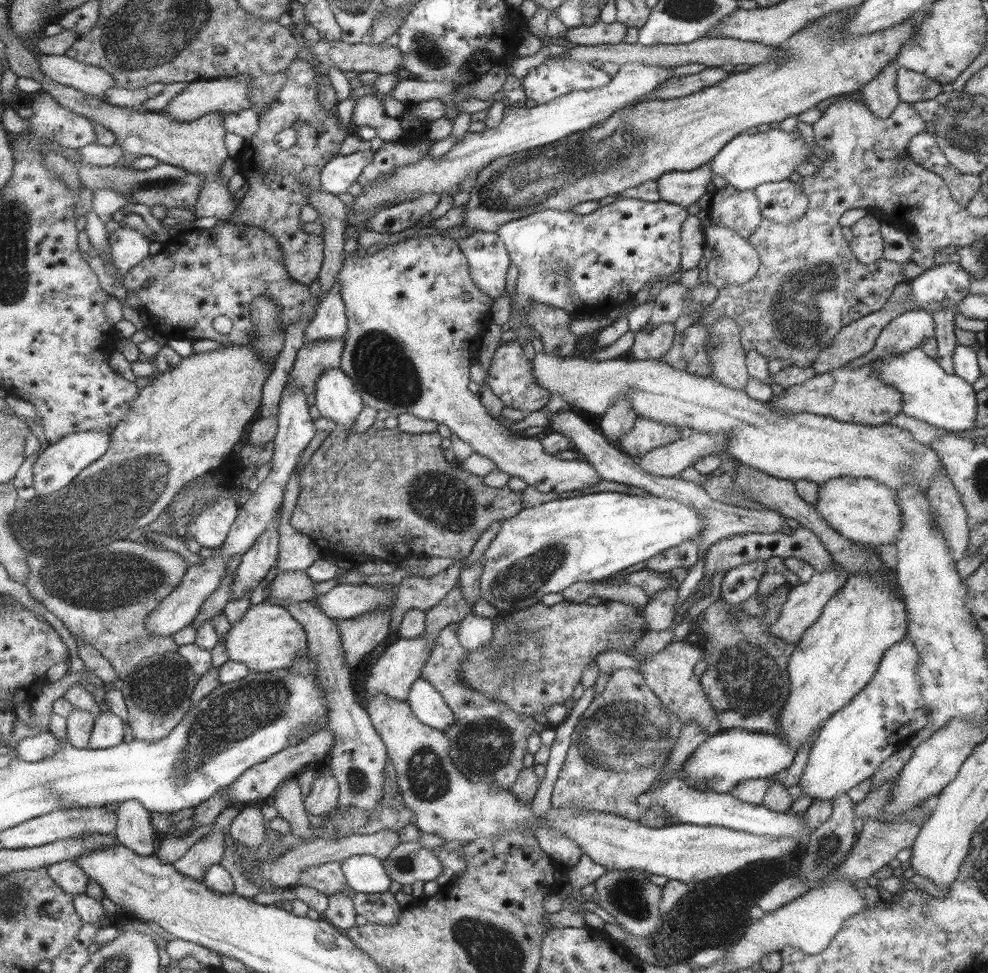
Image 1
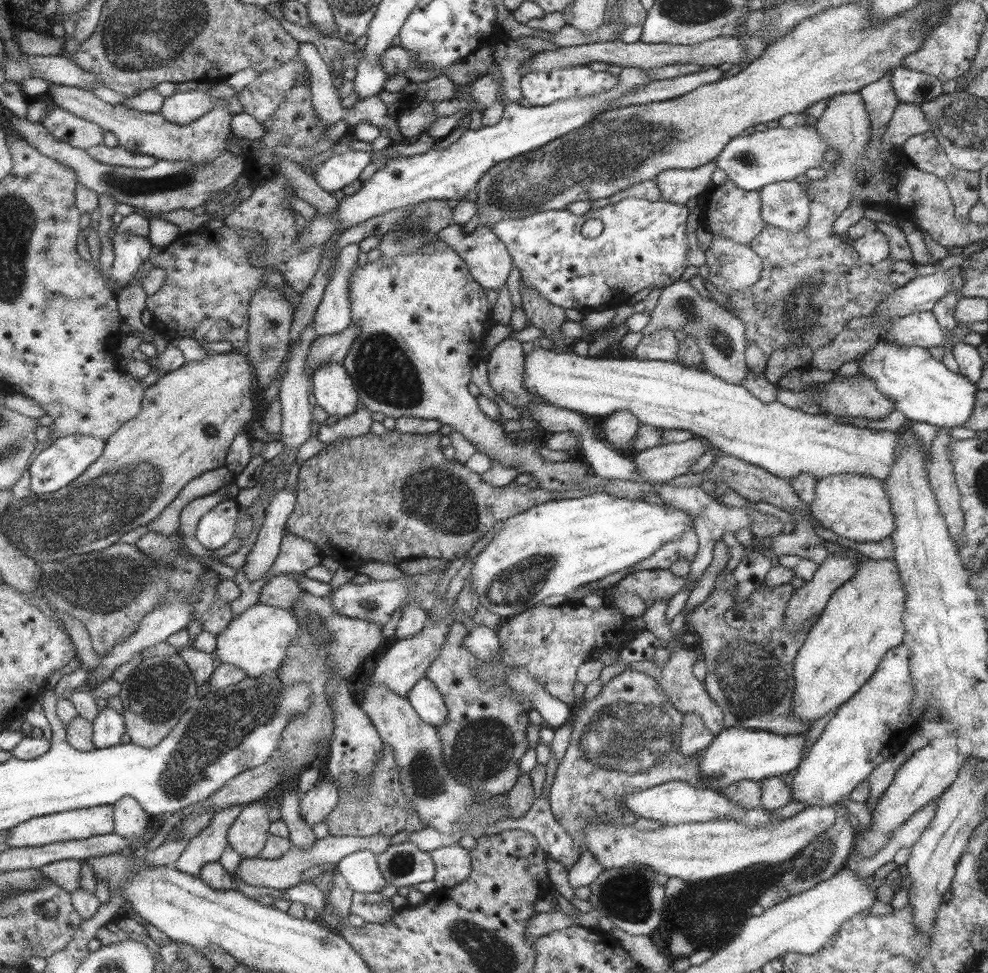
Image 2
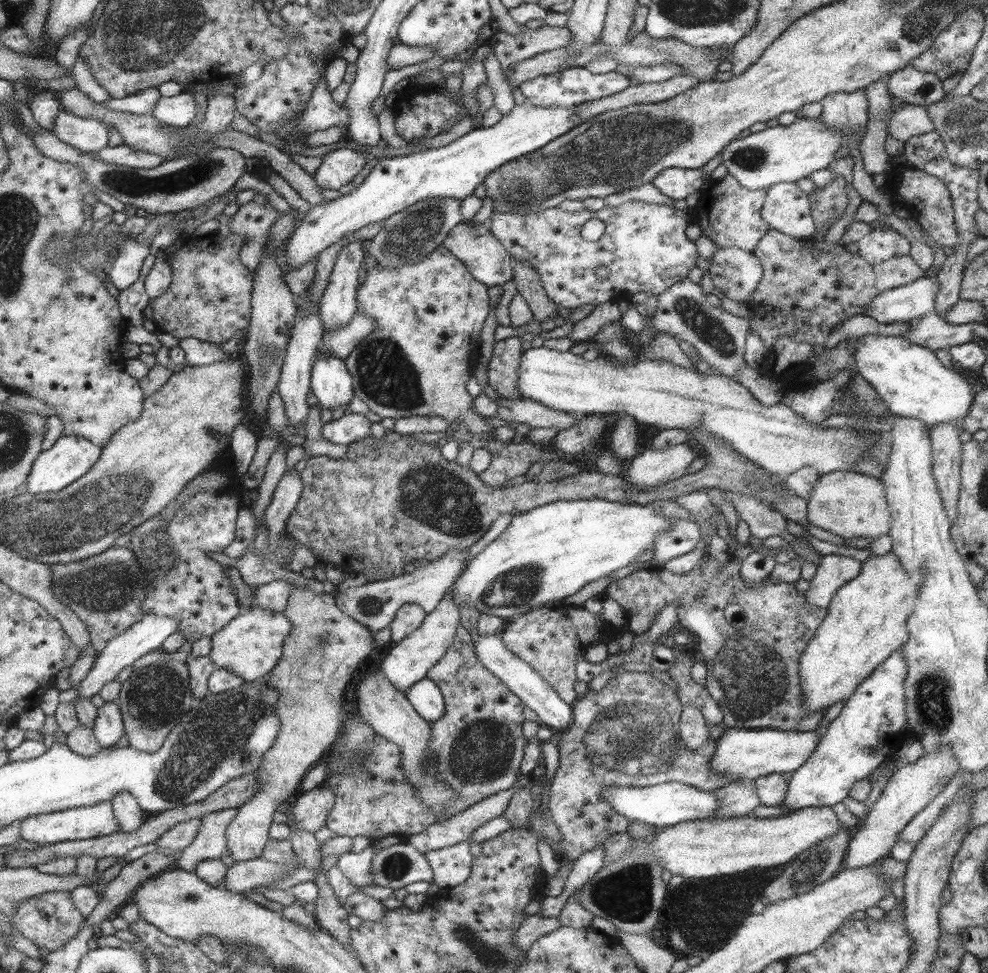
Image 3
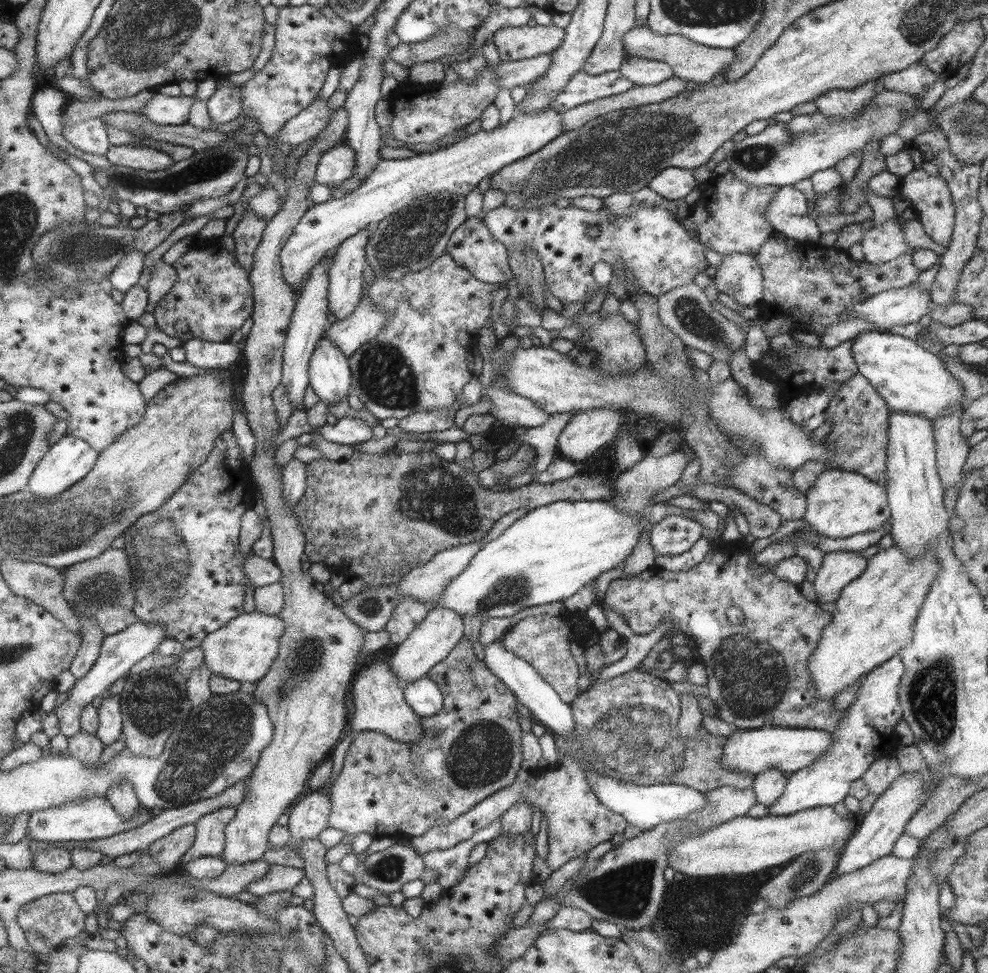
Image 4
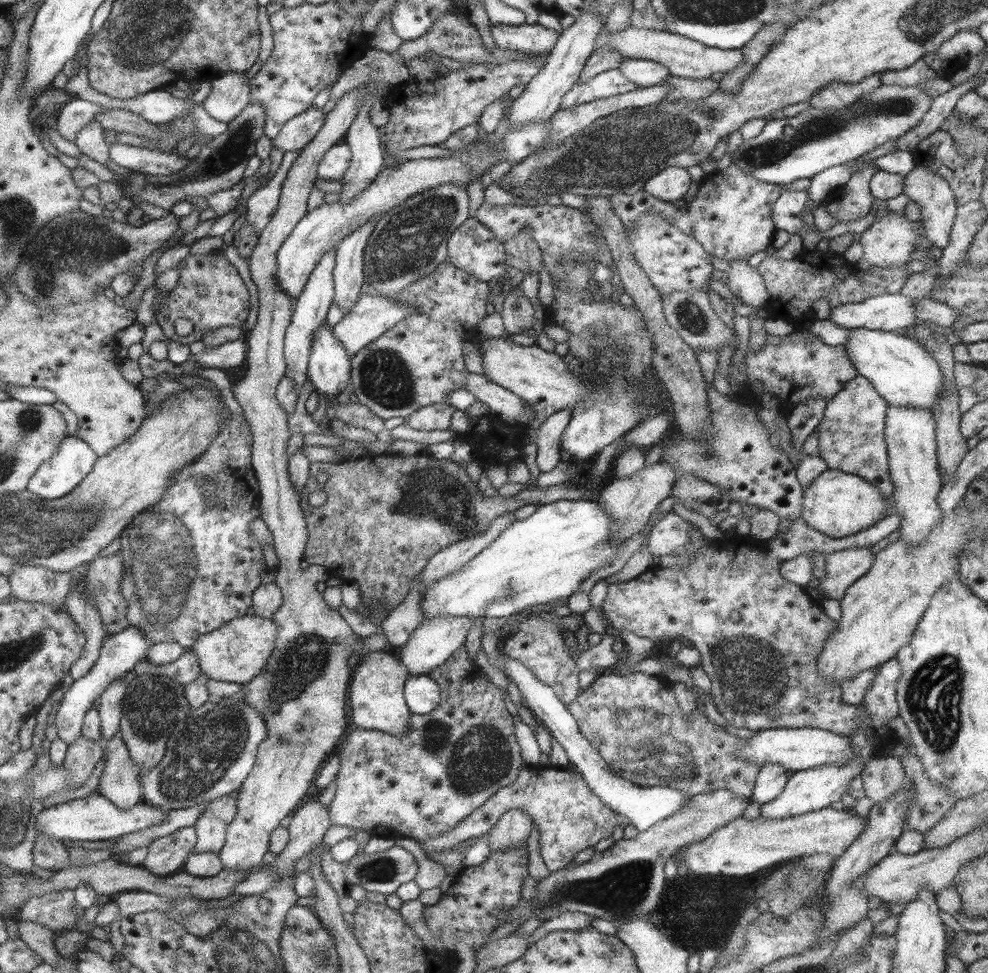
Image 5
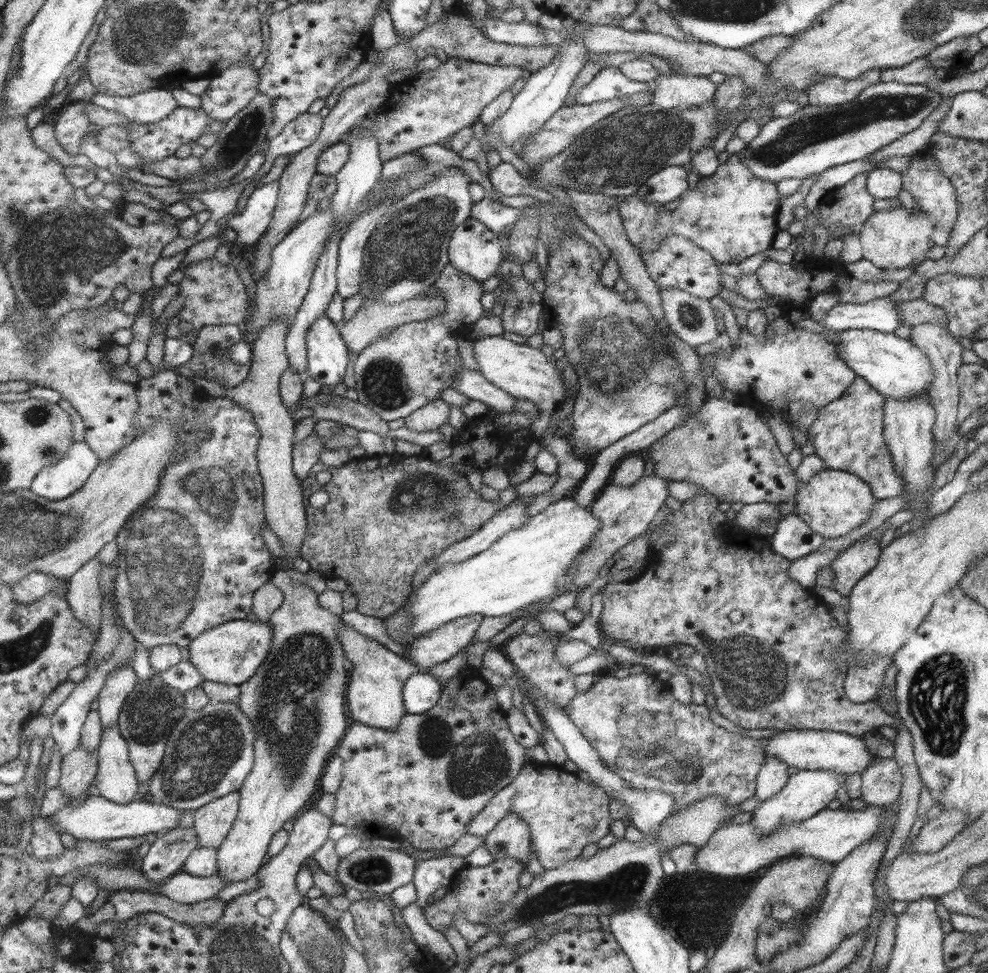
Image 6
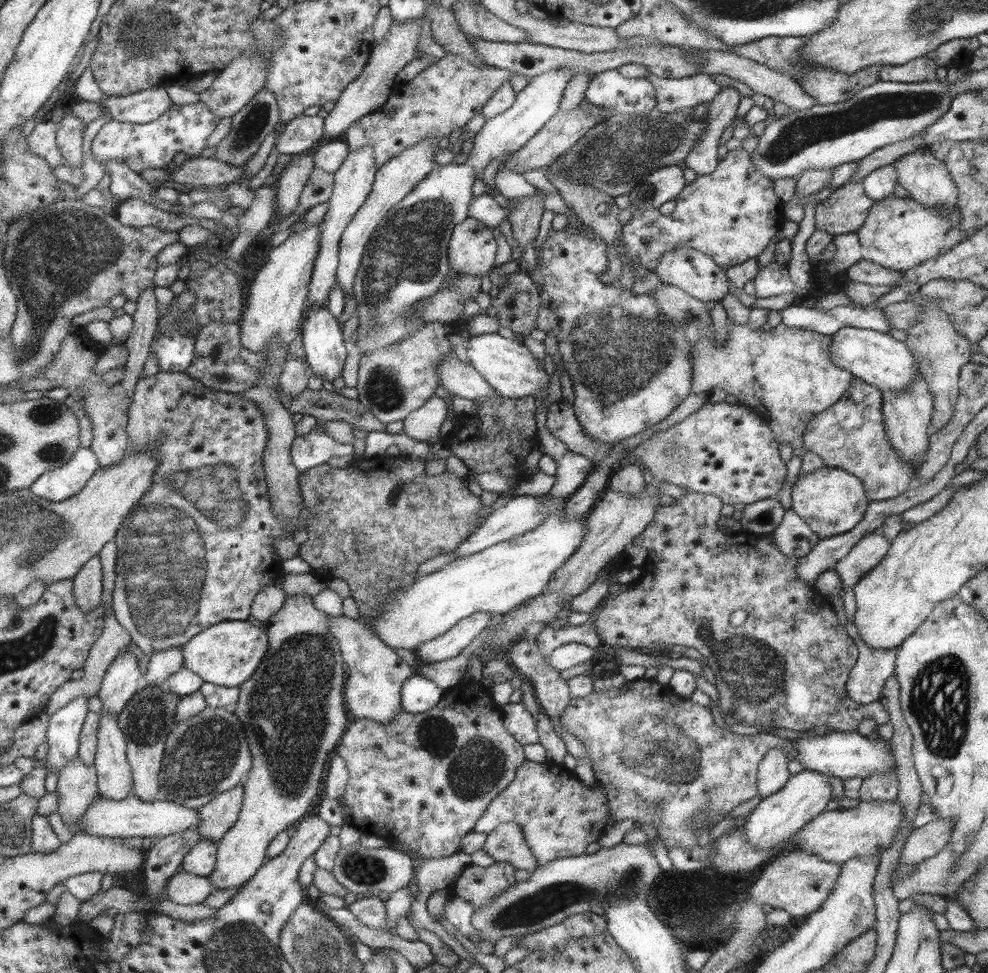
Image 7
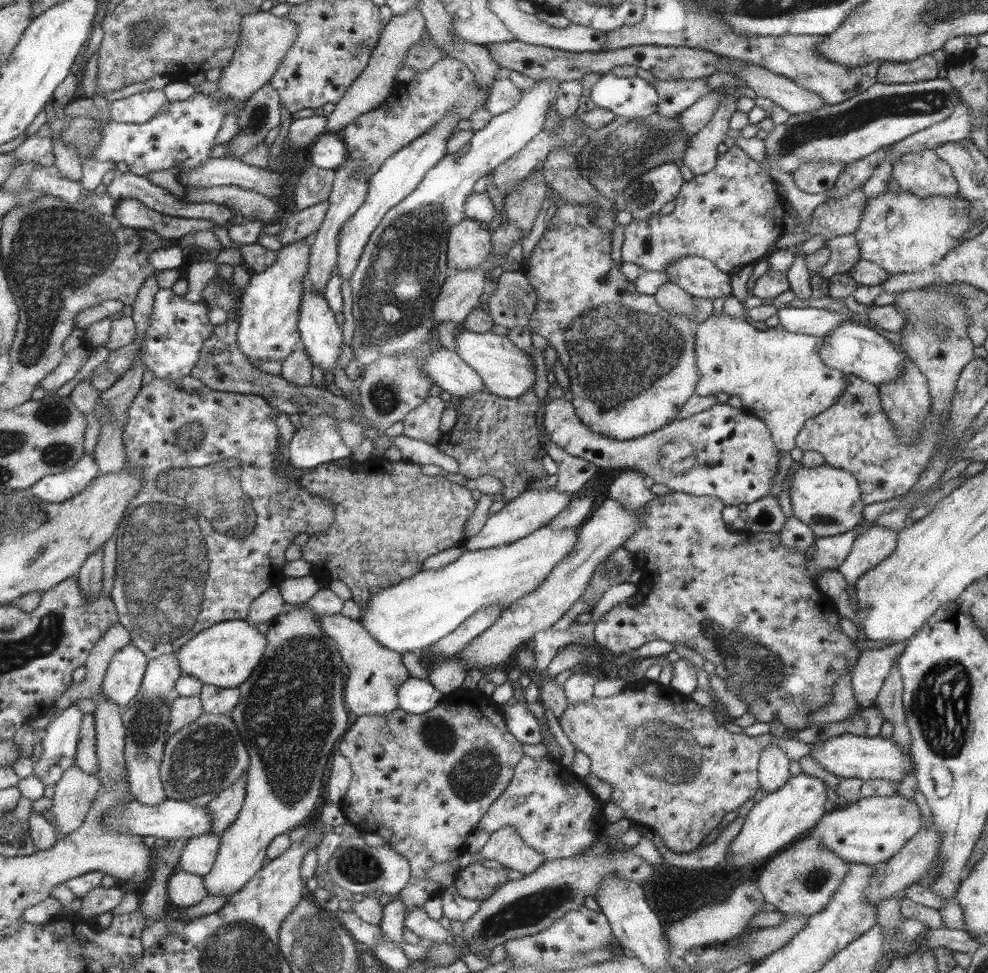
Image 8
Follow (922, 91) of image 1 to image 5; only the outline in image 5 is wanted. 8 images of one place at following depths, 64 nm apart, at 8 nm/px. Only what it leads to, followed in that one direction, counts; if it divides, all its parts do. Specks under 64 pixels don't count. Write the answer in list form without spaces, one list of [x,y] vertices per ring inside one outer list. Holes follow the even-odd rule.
[[[921,59],[907,69],[881,73],[880,84],[885,86],[891,84],[917,86],[933,99],[955,86],[955,84],[951,84],[949,78],[937,77],[935,72],[927,64],[923,63]]]

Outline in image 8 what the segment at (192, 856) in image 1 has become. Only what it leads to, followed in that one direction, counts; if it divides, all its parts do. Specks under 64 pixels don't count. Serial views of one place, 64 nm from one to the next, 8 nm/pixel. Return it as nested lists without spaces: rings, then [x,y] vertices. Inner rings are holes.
[[[245,773],[231,782],[227,788],[223,789],[212,801],[205,805],[205,810],[211,814],[213,824],[209,829],[210,834],[221,835],[229,824],[235,820],[244,804],[245,791],[247,789],[247,779]]]

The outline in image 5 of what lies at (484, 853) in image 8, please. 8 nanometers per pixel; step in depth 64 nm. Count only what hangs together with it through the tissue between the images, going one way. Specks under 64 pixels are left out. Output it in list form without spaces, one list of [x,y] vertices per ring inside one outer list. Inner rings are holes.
[[[521,809],[508,810],[498,818],[486,835],[489,850],[501,851],[525,845],[532,826],[533,822]]]

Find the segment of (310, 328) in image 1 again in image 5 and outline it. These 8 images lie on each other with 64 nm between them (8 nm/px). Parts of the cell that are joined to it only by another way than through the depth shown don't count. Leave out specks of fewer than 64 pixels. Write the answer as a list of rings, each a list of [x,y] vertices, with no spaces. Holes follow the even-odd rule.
[[[375,218],[367,220],[357,230],[339,240],[335,248],[332,302],[345,313],[356,304],[357,294],[361,292],[364,282],[364,247],[368,244],[375,222]]]

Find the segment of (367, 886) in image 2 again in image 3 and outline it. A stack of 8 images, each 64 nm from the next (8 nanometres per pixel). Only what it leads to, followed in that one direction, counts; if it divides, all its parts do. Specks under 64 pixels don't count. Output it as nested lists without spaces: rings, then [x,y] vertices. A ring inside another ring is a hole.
[[[371,846],[359,852],[346,852],[338,856],[336,866],[349,880],[351,885],[357,889],[364,886],[371,886],[372,876],[370,876],[369,868],[371,868],[371,858],[373,858],[375,851]]]

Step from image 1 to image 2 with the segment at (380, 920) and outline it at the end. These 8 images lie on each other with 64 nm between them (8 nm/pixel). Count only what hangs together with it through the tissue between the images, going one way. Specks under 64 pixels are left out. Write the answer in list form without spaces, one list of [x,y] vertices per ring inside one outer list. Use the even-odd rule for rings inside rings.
[[[354,892],[349,906],[349,913],[363,919],[363,923],[386,924],[392,920],[392,914],[398,912],[392,908],[390,898],[381,896],[378,892]]]

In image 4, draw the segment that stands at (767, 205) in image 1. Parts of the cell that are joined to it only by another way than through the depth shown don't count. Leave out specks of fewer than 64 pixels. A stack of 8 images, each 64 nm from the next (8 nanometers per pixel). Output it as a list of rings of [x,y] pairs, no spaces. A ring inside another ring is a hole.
[[[792,185],[780,186],[765,209],[765,218],[773,225],[773,230],[800,244],[815,243],[821,234],[813,216],[807,216],[807,201]]]

